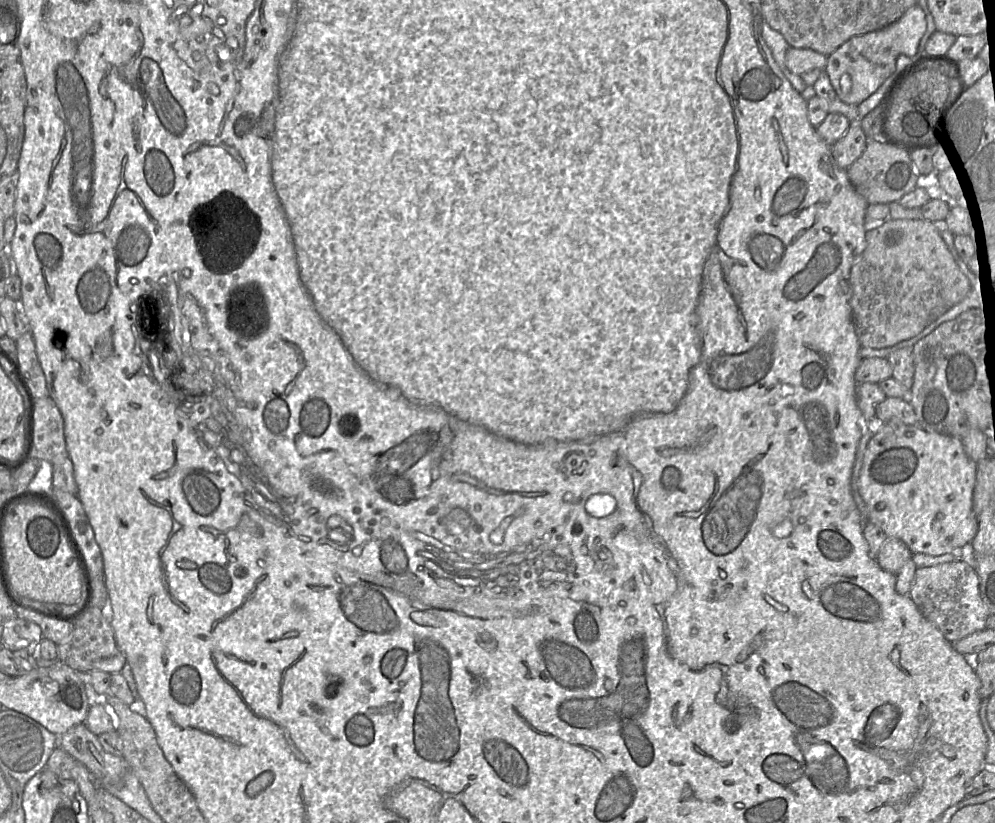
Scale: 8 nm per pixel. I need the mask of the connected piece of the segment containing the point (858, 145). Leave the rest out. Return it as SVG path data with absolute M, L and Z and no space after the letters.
M850 123L847 132L831 146L834 162L847 170L864 152L867 137L860 123Z

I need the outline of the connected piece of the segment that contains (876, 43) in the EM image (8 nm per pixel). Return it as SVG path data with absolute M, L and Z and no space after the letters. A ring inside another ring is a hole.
M919 5L908 9L902 17L883 29L855 36L827 56L824 69L837 96L846 104L858 106L897 71L901 58L915 56L927 29L926 15Z

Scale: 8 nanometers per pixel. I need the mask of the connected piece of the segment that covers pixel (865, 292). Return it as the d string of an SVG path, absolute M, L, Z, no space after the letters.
M889 219L881 225L868 226L866 231L866 248L859 259L853 264L850 271L850 284L852 287L851 309L852 320L861 347L887 348L908 340L919 334L926 326L958 304L968 292L968 282L955 263L946 243L941 238L938 228L933 222L924 219Z

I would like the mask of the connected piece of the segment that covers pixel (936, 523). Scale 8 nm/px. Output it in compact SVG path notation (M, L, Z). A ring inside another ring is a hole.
M888 421L887 423L876 425L875 432L867 445L860 472L860 490L868 508L868 521L879 526L887 537L894 537L902 540L908 546L912 554L922 553L931 556L964 551L964 549L971 546L971 541L976 535L978 529L977 516L973 511L973 491L975 481L976 463L967 456L959 438L942 435L936 432L929 432L916 424L907 425L901 421Z

